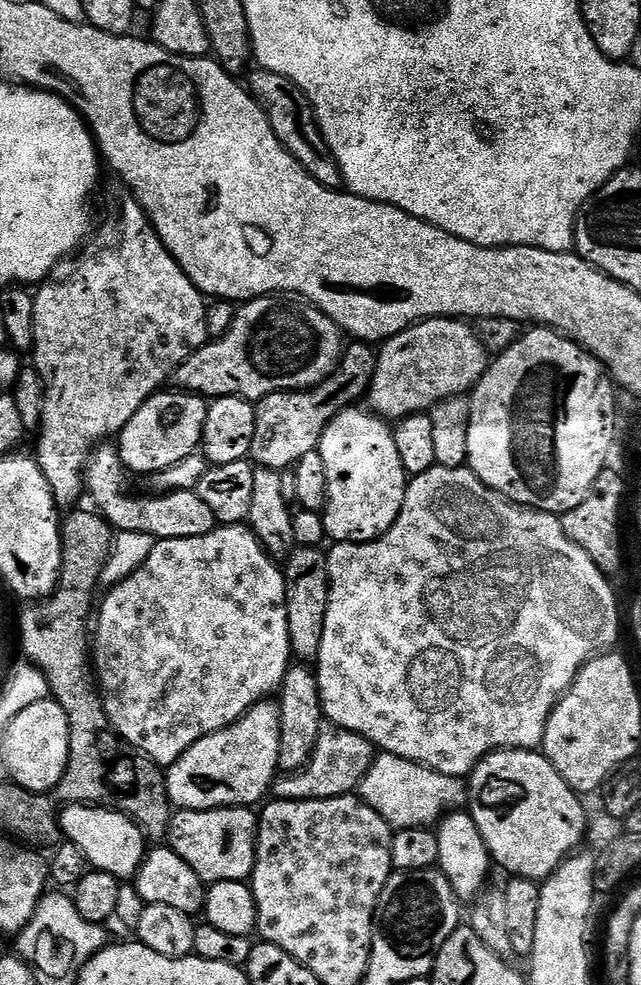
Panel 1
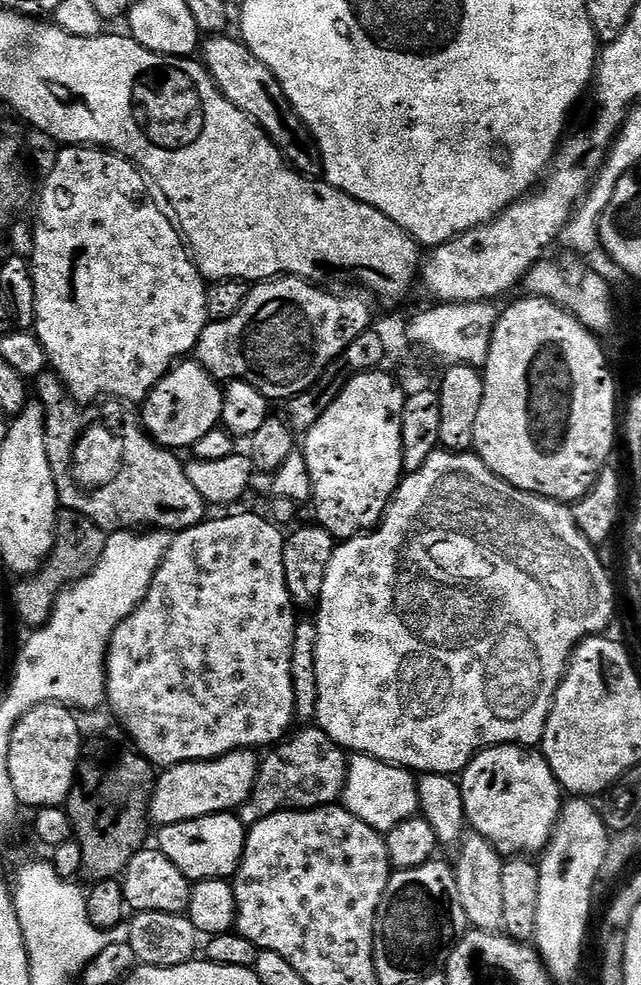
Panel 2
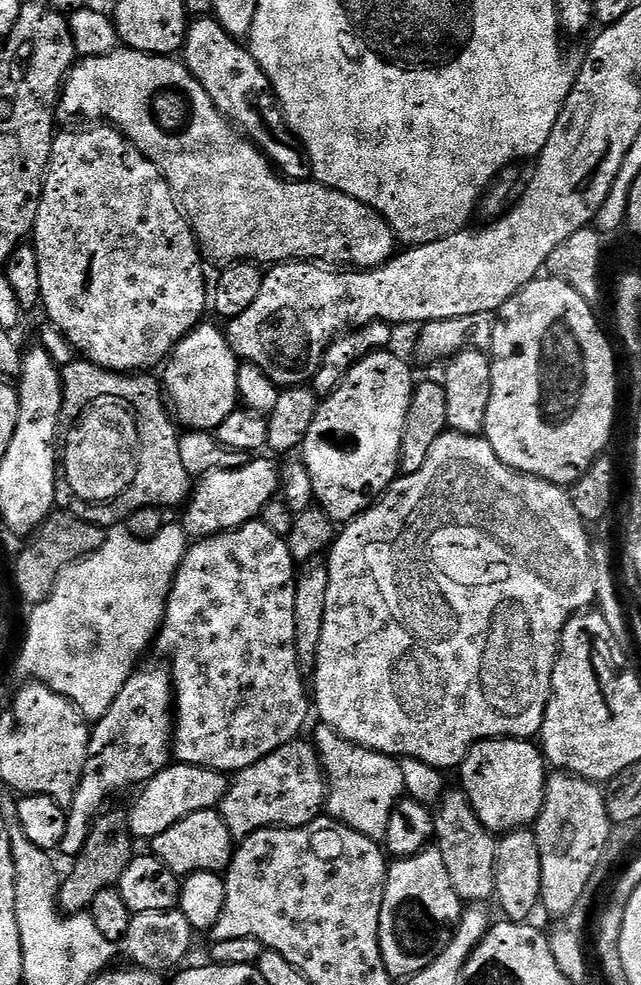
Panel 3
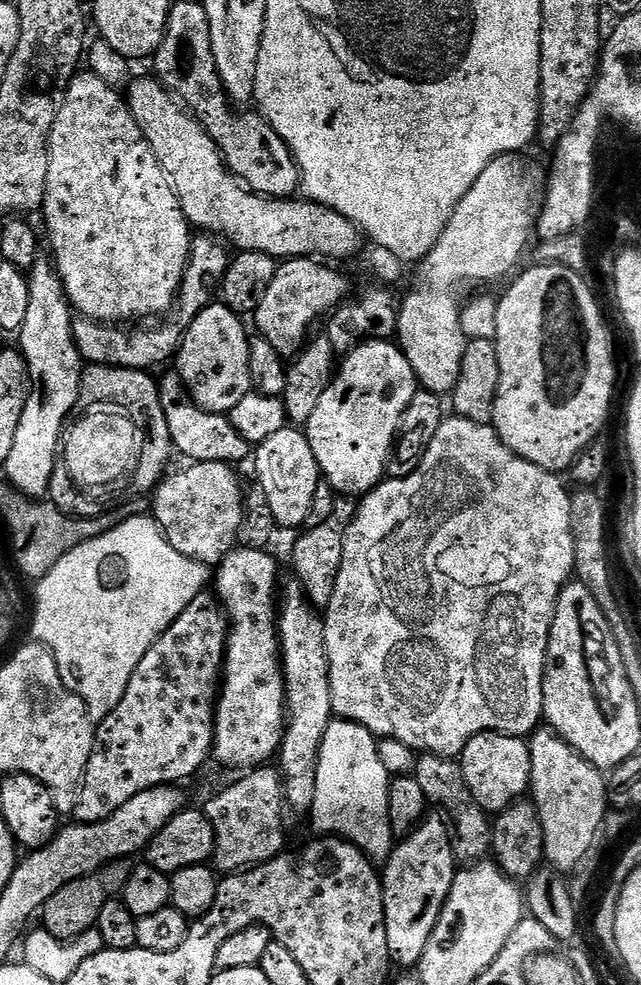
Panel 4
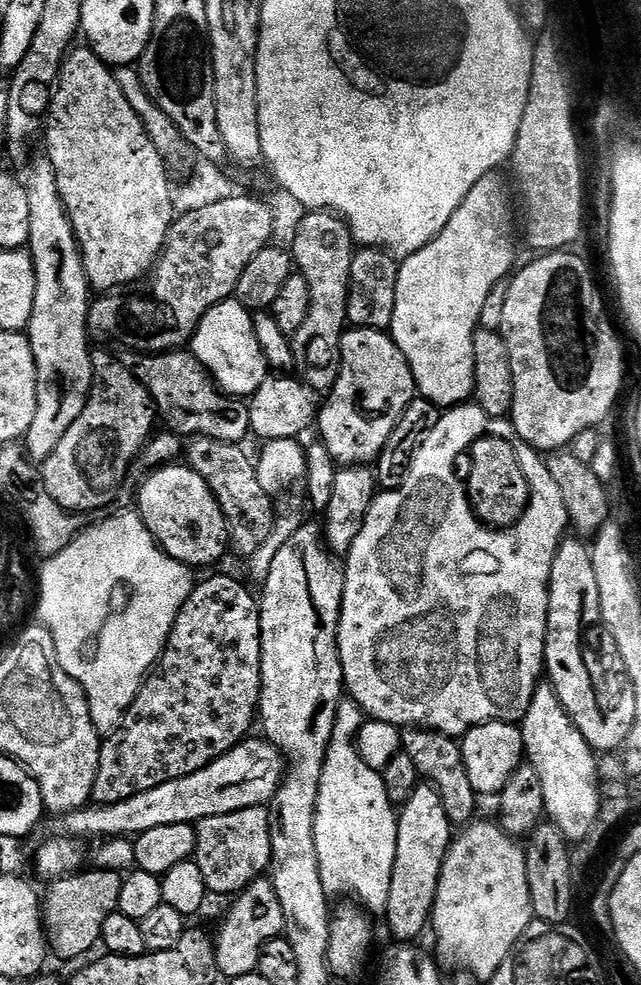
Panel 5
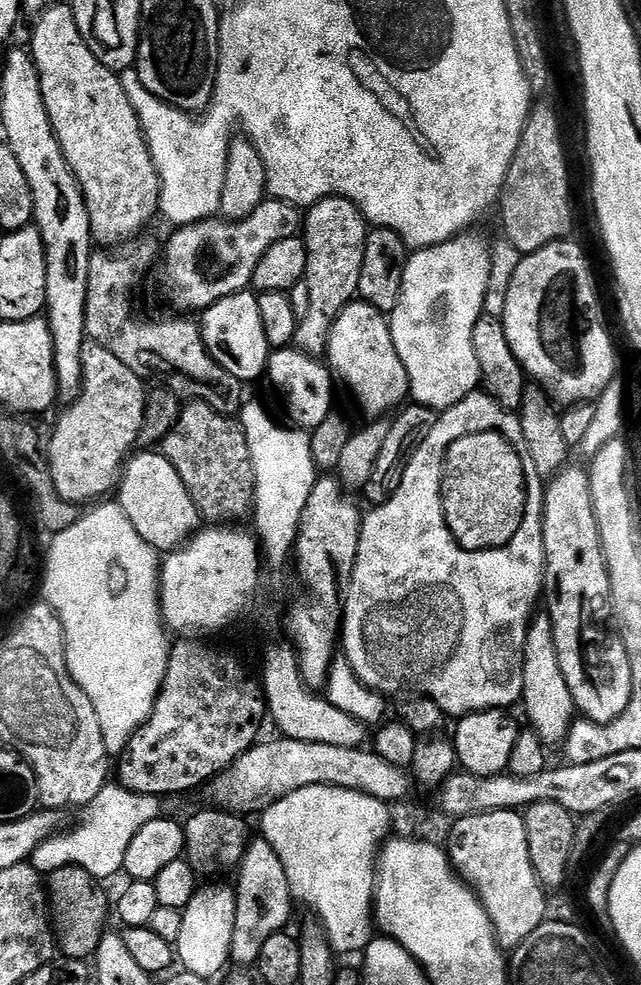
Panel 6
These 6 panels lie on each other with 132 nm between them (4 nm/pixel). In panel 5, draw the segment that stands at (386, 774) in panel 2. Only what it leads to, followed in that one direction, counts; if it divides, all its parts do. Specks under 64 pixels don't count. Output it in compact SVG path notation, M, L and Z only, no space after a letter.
M351 698L341 700L334 722L334 734L328 747L328 757L322 770L318 806L314 822L314 838L318 846L318 866L322 874L322 886L329 897L351 898L359 902L369 913L387 913L390 902L390 878L394 878L394 854L398 850L398 812L386 798L384 777L370 770L356 749L356 735L366 722L364 711Z

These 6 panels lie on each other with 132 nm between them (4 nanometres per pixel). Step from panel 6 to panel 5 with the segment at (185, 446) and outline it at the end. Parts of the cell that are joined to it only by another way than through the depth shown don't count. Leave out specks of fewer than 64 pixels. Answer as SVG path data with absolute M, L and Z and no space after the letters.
M197 436L187 441L186 463L195 472L202 474L202 478L206 478L206 486L210 486L222 510L224 521L228 524L227 537L231 555L247 558L261 548L266 538L270 538L277 526L278 515L272 509L274 500L262 490L261 483L258 482L253 457L248 457L242 449L240 444Z

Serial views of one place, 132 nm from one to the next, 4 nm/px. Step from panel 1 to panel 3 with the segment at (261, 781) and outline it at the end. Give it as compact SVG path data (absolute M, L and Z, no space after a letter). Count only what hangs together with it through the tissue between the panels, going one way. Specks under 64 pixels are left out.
M173 762L139 789L140 797L132 804L132 812L127 813L128 827L133 837L151 842L158 834L170 830L174 822L182 822L195 812L213 810L227 794L229 777L223 772L215 772L213 768L199 768L193 764Z

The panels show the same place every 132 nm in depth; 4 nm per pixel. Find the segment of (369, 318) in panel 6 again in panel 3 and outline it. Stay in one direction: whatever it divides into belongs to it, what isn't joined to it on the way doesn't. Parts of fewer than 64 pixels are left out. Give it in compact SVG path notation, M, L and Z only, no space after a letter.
M392 350L370 352L356 361L344 375L344 381L323 397L314 422L310 422L308 439L302 445L302 461L313 483L315 503L340 526L377 503L400 472L400 447L402 434L406 430L406 414L410 410L414 379L411 366L394 353Z

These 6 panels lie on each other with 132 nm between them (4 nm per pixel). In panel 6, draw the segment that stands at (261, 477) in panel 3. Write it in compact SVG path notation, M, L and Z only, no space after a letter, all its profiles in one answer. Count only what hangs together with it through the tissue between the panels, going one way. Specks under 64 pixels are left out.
M156 450L140 451L125 463L119 477L120 509L126 518L130 518L130 526L134 526L134 530L138 530L138 534L142 534L145 542L157 553L175 552L187 544L201 527L200 511L198 506L194 506L194 498L190 498L190 490L186 490L186 482L178 478L178 470L170 466L168 459Z

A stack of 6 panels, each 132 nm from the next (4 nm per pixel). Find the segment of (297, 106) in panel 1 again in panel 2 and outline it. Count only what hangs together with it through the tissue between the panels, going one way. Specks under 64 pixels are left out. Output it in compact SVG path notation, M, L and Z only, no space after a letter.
M212 34L203 41L202 63L207 68L212 80L220 88L220 92L238 110L242 110L260 125L260 129L276 143L276 149L285 160L309 178L316 178L323 173L324 164L320 161L320 147L312 132L304 125L304 120L294 110L294 106L286 98L286 90L274 78L274 74L256 57L243 39L231 40L228 34Z

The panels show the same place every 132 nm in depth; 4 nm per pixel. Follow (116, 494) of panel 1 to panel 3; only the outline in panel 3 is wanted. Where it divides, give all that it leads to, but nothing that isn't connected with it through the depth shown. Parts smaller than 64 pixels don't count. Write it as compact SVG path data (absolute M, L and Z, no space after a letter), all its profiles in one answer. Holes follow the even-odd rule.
M77 358L71 364L62 368L64 384L82 382L86 388L102 388L102 398L87 401L76 412L68 432L61 431L58 436L59 452L56 462L56 486L70 486L70 488L56 488L56 492L68 492L68 502L82 504L86 510L78 510L78 516L89 520L92 524L101 526L116 526L119 520L128 519L138 514L143 508L176 508L187 501L192 495L194 487L193 477L188 475L186 466L182 466L182 458L178 451L178 428L171 419L164 417L166 400L162 395L162 384L152 374L125 374L122 372L107 372L88 360ZM130 492L130 498L119 498L120 504L130 504L124 508L104 508L100 510L102 502L110 502L116 494Z

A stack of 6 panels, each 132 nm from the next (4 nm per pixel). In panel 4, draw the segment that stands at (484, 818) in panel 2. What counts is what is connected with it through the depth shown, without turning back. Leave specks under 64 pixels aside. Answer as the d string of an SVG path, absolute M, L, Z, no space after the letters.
M483 732L464 747L458 759L462 766L462 774L466 778L466 786L470 786L470 794L474 794L478 806L482 806L489 814L495 814L510 807L515 800L521 799L529 791L532 783L530 750L528 744L519 736L505 736L502 732Z

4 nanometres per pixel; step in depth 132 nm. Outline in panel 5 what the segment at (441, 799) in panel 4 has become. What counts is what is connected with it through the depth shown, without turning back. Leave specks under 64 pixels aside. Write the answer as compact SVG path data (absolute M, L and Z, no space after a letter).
M406 728L402 732L402 750L410 754L418 774L438 790L442 806L446 806L446 814L456 826L467 825L475 817L472 815L476 812L478 801L474 786L470 786L470 774L466 774L466 762L462 758L460 745L457 737L431 732L428 728Z

